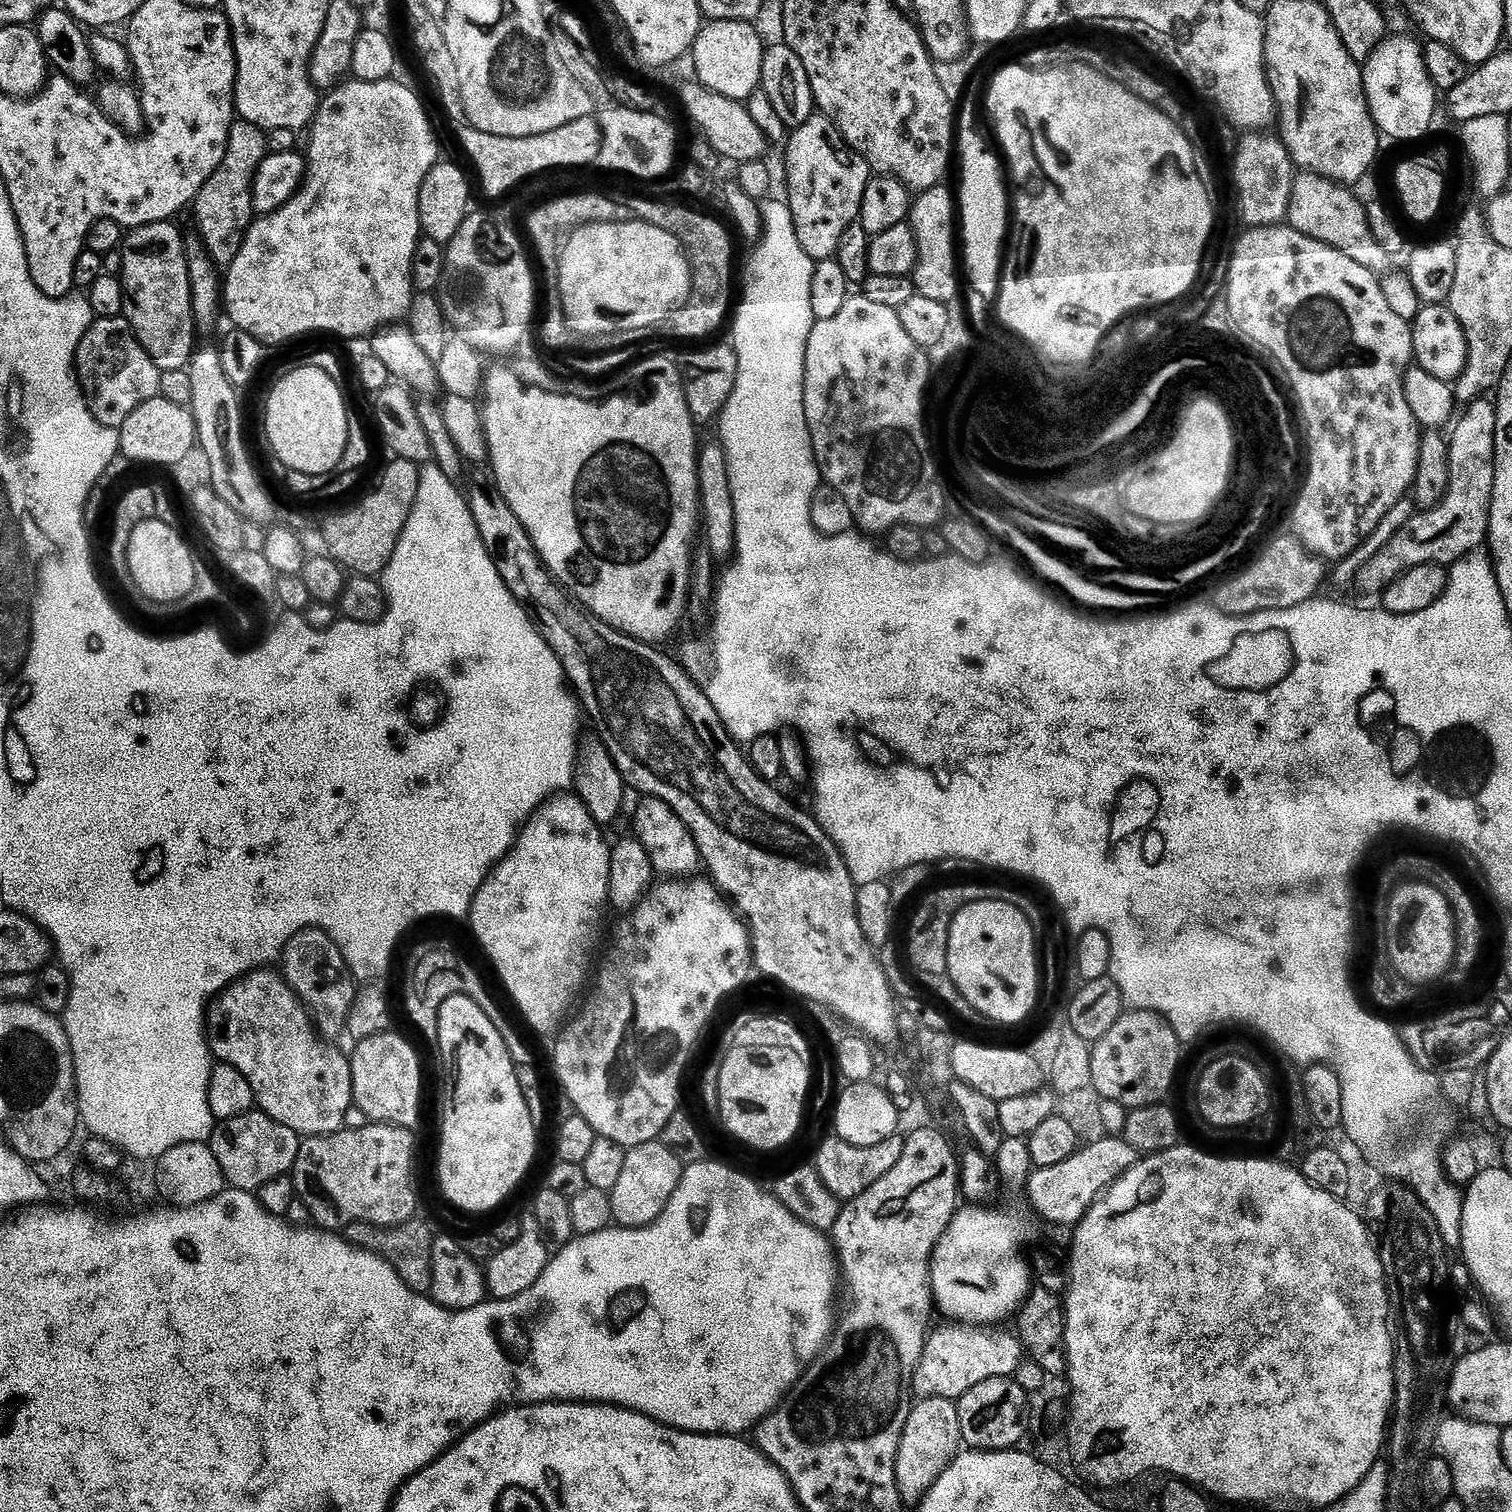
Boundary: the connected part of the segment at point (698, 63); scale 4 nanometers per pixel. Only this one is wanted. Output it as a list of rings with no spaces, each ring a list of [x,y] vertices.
[[[714,20],[705,23],[690,49],[696,67],[695,79],[712,92],[731,100],[747,101],[760,88],[766,40],[756,33],[757,25],[746,20]]]

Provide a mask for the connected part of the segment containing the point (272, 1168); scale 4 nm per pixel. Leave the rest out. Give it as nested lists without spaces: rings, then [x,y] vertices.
[[[253,1110],[219,1121],[212,1129],[210,1143],[214,1158],[218,1158],[218,1166],[222,1166],[225,1181],[233,1188],[256,1194],[266,1182],[274,1182],[274,1178],[291,1173],[301,1139],[290,1126],[282,1126],[282,1122],[274,1122],[274,1118],[264,1112]]]

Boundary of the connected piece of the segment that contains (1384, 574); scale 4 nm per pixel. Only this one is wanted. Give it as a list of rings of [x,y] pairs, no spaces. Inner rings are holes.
[[[1481,398],[1471,401],[1465,408],[1468,409],[1459,413],[1460,421],[1458,416],[1456,429],[1448,440],[1450,482],[1442,502],[1433,508],[1417,511],[1413,519],[1358,570],[1355,587],[1360,587],[1364,592],[1383,593],[1406,570],[1423,564],[1451,566],[1477,551],[1487,541],[1488,515],[1496,473],[1496,406],[1491,399]]]

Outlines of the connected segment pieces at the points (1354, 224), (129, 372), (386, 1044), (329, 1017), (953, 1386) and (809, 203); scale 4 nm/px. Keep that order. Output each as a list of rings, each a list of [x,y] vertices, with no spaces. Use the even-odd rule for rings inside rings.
[[[1301,171],[1293,182],[1287,223],[1311,240],[1346,254],[1346,258],[1354,258],[1358,266],[1366,266],[1377,274],[1383,273],[1383,268],[1390,263],[1390,257],[1386,250],[1382,250],[1382,246],[1378,246],[1366,218],[1366,207],[1352,192],[1355,191],[1351,187],[1338,184],[1335,180],[1327,180],[1315,172]]]
[[[123,315],[101,316],[93,319],[92,325],[86,330],[76,351],[74,375],[78,381],[78,387],[83,392],[84,399],[88,401],[88,408],[94,414],[94,418],[107,428],[119,429],[120,424],[126,422],[130,414],[134,414],[139,404],[159,396],[160,374],[160,368],[154,366],[150,354],[146,354],[146,350],[137,342],[135,334]]]
[[[387,1030],[359,1041],[350,1052],[352,1098],[355,1107],[361,1108],[369,1121],[415,1129],[420,1120],[420,1091],[424,1088],[420,1056],[410,1041],[403,1040],[394,1031]]]
[[[304,928],[284,947],[282,953],[282,975],[288,985],[304,1001],[317,1029],[325,1037],[336,1038],[345,1031],[348,1015],[358,991],[348,962],[338,946],[320,928]]]
[[[952,1322],[945,1325],[937,1332],[935,1329],[924,1344],[918,1370],[912,1379],[913,1393],[919,1399],[946,1398],[957,1401],[962,1394],[966,1394],[966,1390],[974,1390],[978,1382],[988,1381],[990,1377],[1011,1377],[1016,1374],[1022,1362],[1022,1346],[1012,1335],[1000,1331],[1000,1328],[980,1326],[969,1330]]]
[[[813,114],[787,140],[788,152],[783,153],[788,164],[787,205],[792,211],[798,242],[811,260],[833,259],[838,242],[842,242],[842,234],[846,234],[851,224],[859,221],[862,194],[866,194],[870,169],[867,162],[861,159],[857,159],[856,164],[847,164],[850,152],[840,131],[822,115]]]

